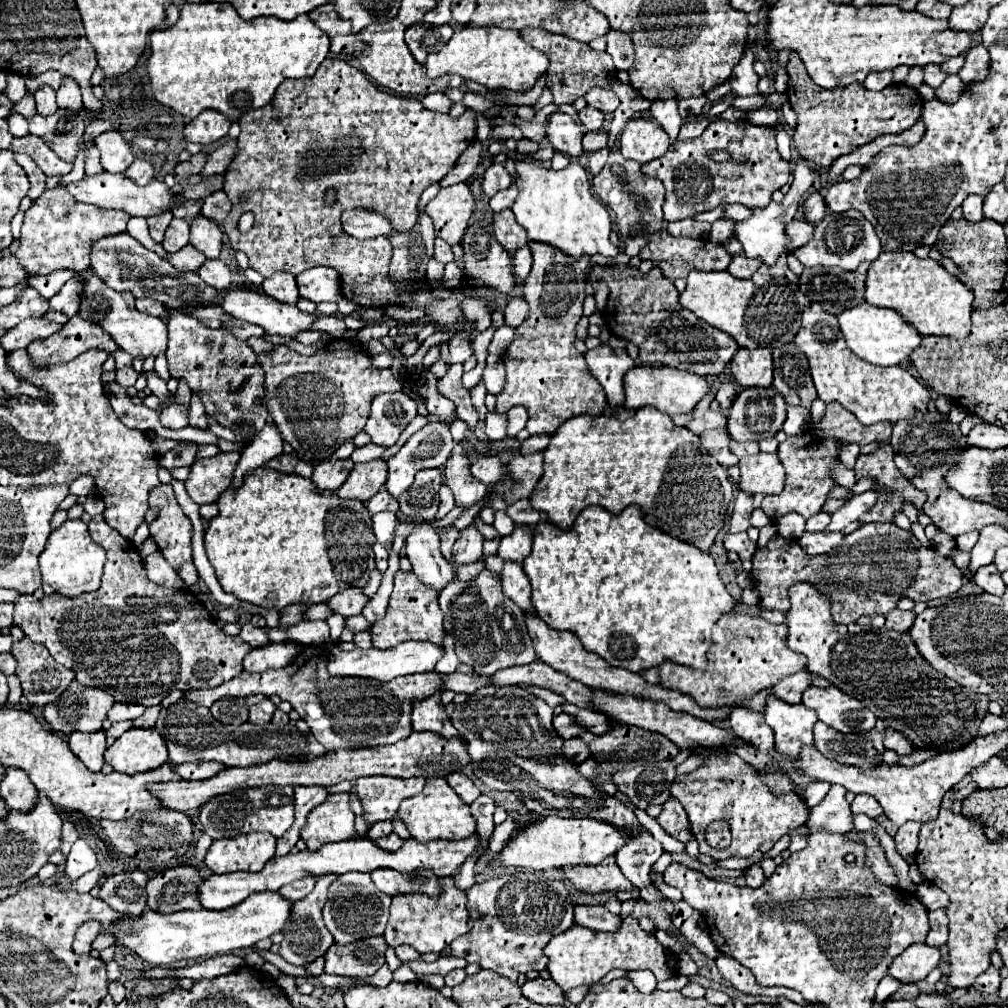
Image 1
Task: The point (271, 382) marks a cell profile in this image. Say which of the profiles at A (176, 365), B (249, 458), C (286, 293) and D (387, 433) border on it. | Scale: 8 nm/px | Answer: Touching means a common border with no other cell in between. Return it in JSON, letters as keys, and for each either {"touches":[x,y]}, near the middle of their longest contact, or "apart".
{"A":{"touches":[263,386]},"B":{"touches":[277,429]},"C":"apart","D":{"touches":[371,400]}}

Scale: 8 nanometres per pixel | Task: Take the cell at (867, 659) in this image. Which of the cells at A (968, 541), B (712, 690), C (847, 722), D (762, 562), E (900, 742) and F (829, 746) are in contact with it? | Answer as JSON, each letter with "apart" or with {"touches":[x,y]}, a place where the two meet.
{"A":"apart","B":{"touches":[792,649]},"C":{"touches":[855,699]},"D":{"touches":[822,592]},"E":{"touches":[904,734]},"F":{"touches":[883,721]}}

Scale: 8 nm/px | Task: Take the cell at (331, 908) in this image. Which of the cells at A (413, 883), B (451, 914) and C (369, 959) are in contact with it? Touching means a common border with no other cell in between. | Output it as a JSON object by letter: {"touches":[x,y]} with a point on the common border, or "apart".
{"A":{"touches":[377,887]},"B":{"touches":[388,915]},"C":{"touches":[357,940]}}

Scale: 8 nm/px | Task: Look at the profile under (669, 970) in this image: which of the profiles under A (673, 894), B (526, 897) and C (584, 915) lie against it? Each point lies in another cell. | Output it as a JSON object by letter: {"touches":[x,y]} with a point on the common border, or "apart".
{"A":"apart","B":{"touches":[549,941]},"C":{"touches":[601,931]}}

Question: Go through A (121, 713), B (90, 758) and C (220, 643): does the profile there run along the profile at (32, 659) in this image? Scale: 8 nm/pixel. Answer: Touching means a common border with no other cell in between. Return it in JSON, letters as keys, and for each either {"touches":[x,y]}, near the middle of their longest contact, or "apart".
{"A":"apart","B":"apart","C":{"touches":[51,656]}}

